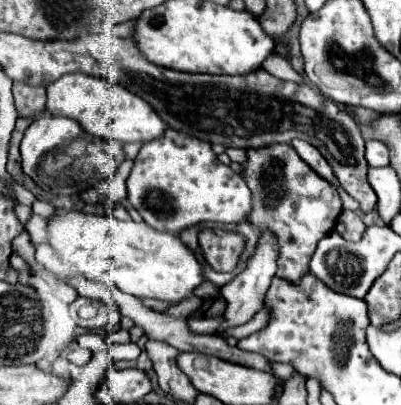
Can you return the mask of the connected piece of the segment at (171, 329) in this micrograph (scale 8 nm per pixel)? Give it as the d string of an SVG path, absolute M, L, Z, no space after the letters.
M111 287L111 295L113 295L113 299L117 301L121 313L123 313L125 317L131 317L139 327L143 327L143 331L145 331L145 335L147 335L149 339L165 341L165 343L173 345L175 349L179 349L179 351L199 351L199 353L209 353L209 355L215 355L215 357L225 359L225 361L231 361L231 363L253 367L253 369L271 371L271 369L269 369L269 361L267 361L265 357L261 357L259 353L249 353L249 351L231 347L231 345L227 345L225 339L221 341L221 337L213 337L213 335L193 335L193 333L187 329L187 321L185 321L185 319L167 317L165 313L157 313L157 311L153 311L153 309L147 309L137 297L127 295L127 293L121 293L117 287Z

